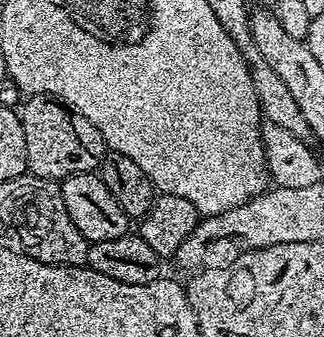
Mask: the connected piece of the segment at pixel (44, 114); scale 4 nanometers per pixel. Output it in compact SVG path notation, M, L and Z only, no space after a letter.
M48 95L26 96L19 112L23 139L27 139L28 172L61 183L69 176L100 170L107 146L103 135L83 115Z

